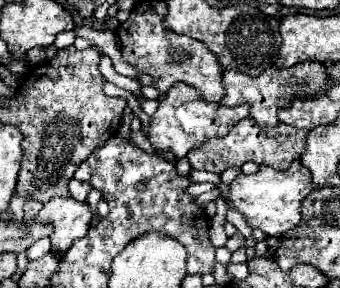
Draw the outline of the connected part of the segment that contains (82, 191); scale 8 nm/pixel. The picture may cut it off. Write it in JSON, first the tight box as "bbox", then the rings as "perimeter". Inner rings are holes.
{"bbox":[68,178,93,202],"perimeter":[[[74,178],[68,182],[68,188],[71,196],[81,202],[86,201],[88,193],[93,189],[89,183],[78,181]]]}

